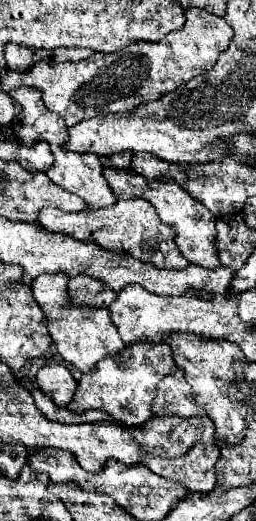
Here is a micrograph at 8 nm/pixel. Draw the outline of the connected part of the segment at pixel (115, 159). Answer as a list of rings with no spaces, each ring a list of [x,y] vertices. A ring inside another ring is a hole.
[[[123,151],[109,157],[109,163],[114,168],[127,168],[132,160],[133,152]]]

